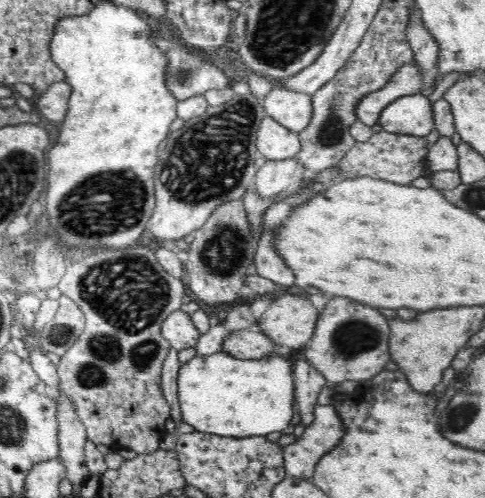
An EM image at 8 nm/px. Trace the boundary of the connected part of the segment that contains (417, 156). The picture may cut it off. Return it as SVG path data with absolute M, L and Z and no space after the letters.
M382 130L373 134L366 142L357 141L340 160L338 167L343 177L370 175L394 183L410 185L425 174L427 144L424 136L396 135Z

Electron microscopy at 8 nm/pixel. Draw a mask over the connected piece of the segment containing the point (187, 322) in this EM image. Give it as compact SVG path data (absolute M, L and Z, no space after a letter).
M181 309L171 311L161 326L162 337L176 350L181 351L189 347L196 347L199 331L193 325L190 315Z

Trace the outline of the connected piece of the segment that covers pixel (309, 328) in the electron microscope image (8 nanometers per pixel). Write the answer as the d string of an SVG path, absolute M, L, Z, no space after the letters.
M282 293L259 318L256 329L283 351L297 353L304 350L314 335L318 310L308 296Z

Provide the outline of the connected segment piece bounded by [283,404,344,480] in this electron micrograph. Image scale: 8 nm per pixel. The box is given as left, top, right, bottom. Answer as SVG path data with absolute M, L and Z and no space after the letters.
M317 406L314 422L306 426L301 437L283 448L285 475L296 479L310 480L314 475L316 462L330 448L339 442L338 434L344 432L341 422L330 406Z

